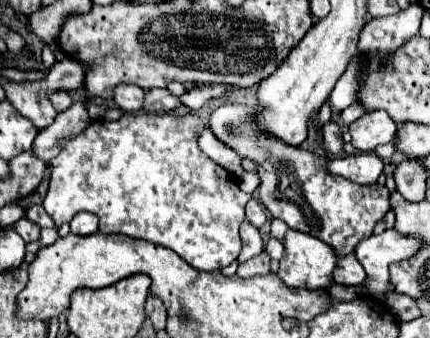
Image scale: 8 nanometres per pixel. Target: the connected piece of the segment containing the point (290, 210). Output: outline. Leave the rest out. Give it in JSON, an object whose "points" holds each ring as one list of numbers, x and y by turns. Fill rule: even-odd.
{"points":[[224,104,210,116,212,132,238,150,240,156,260,162,260,202,274,218,284,220,292,230,312,234,330,244,340,256,352,254,356,244,372,236,372,226,390,210,390,192,386,186,362,186,332,176,324,170,328,156,316,156,308,150,284,146,280,140,260,134,252,122,252,106]]}

